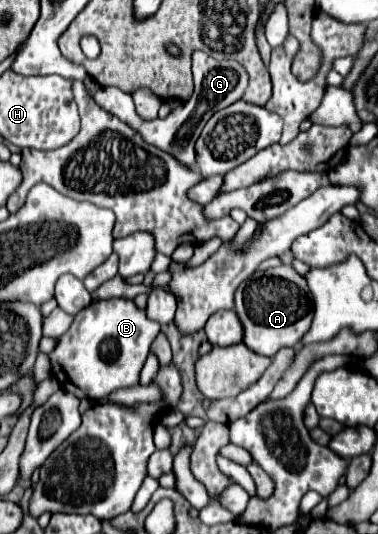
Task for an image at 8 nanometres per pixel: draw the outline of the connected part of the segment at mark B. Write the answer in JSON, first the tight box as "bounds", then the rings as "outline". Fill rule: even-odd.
{"bounds":[49,298,161,400],"outline":[[[109,298],[91,302],[75,316],[71,328],[59,338],[57,348],[49,354],[53,374],[63,390],[91,400],[105,398],[121,388],[137,386],[141,368],[159,332],[161,326],[147,320],[145,310],[135,308],[133,300]]]}

